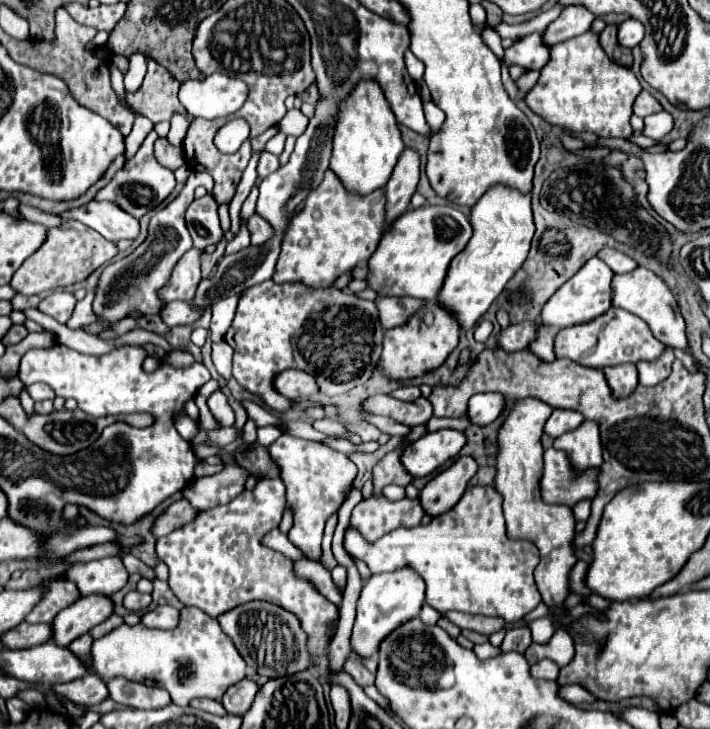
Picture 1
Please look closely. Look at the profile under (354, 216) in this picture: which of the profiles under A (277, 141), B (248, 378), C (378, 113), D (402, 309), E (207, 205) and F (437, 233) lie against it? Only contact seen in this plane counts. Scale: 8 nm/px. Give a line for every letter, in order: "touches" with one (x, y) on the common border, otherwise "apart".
A: apart
B: touches (301, 284)
C: touches (345, 187)
D: apart
E: apart
F: touches (375, 249)

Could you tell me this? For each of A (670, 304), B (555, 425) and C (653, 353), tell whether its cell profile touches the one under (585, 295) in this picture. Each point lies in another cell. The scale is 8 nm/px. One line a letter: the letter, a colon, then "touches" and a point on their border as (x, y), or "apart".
A: touches (612, 289)
B: apart
C: touches (585, 322)

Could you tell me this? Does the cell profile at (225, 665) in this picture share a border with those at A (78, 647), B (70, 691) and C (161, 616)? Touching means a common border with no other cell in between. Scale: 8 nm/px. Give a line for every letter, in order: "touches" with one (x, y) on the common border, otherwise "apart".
A: touches (88, 650)
B: touches (97, 675)
C: touches (162, 628)

